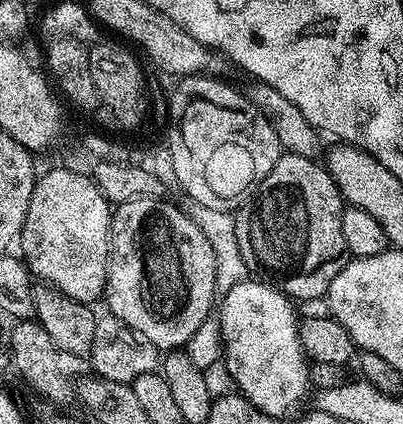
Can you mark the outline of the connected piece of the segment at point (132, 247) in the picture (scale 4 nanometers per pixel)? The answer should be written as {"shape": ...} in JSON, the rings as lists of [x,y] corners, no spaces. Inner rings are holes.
{"shape":[[[165,198],[132,200],[126,204],[116,205],[112,209],[109,221],[109,277],[105,283],[103,300],[104,303],[109,303],[108,311],[111,315],[122,320],[127,326],[131,326],[131,330],[143,334],[143,338],[147,338],[158,350],[181,350],[184,349],[185,343],[191,338],[191,334],[195,334],[195,330],[199,330],[199,326],[203,326],[203,322],[210,319],[212,312],[209,311],[212,308],[214,311],[219,289],[217,287],[217,275],[215,274],[215,250],[211,250],[211,242],[207,242],[207,238],[203,238],[203,230],[199,230],[199,226],[195,226],[193,219],[186,216],[178,205],[176,208],[175,205],[168,204],[167,201],[168,199]]]}

